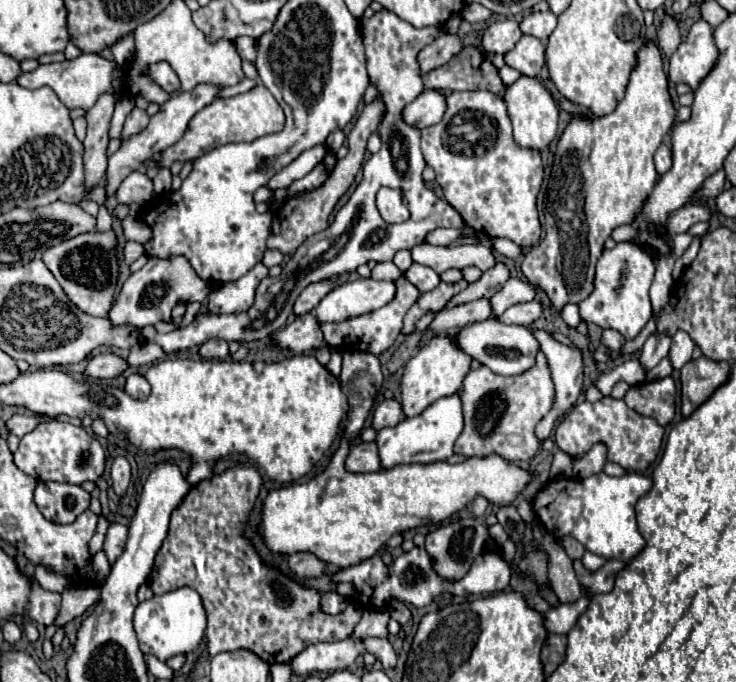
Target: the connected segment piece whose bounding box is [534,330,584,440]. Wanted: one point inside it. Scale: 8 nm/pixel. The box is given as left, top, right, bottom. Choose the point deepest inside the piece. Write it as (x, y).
(565, 364)

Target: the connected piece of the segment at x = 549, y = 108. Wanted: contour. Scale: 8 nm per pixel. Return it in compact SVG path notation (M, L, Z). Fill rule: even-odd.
M520 78L512 86L506 88L504 102L508 108L508 116L512 120L512 136L520 148L528 150L542 150L546 148L554 138L556 138L556 128L558 128L558 108L556 102L552 100L550 92L540 84L536 78Z

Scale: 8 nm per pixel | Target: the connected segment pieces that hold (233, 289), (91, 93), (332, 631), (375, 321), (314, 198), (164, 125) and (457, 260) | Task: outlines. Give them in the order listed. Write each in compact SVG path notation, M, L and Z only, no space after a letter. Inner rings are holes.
M260 262L242 278L222 284L222 288L210 292L208 308L214 314L240 314L254 304L254 292L262 278L268 276L268 268Z
M80 54L74 60L64 60L60 64L44 64L38 66L34 72L22 74L16 82L28 90L36 90L42 86L50 86L56 96L62 100L62 104L72 110L72 108L82 108L82 110L90 110L98 96L102 96L104 92L114 94L114 78L112 78L112 70L114 70L116 62L102 58L100 54Z
M236 466L232 470L226 470L224 474L216 474L192 486L180 506L170 516L170 530L162 548L156 554L152 574L148 576L148 586L154 594L164 594L182 586L190 586L202 596L208 614L206 638L210 656L226 650L248 648L268 664L282 664L290 662L308 644L336 642L350 636L354 626L362 618L362 610L354 602L350 602L344 612L328 616L326 612L320 612L318 590L304 588L278 568L262 562L254 544L244 536L244 528L258 498L260 486L262 478L254 466Z
M404 274L398 280L394 280L394 284L396 284L396 296L386 306L382 306L382 308L378 308L378 310L374 310L370 314L338 322L338 324L322 324L320 328L322 328L322 334L324 334L324 342L328 346L332 346L334 350L340 350L340 352L366 350L366 352L372 352L372 354L378 356L384 350L388 350L394 344L394 340L398 338L400 330L402 330L402 318L404 318L404 314L422 296L422 292L410 280L406 280Z
M376 98L372 104L364 106L364 110L362 110L362 114L358 116L358 120L356 120L352 132L348 134L348 154L346 154L346 158L342 158L342 160L336 162L336 166L334 166L334 170L330 172L328 180L326 180L320 188L316 188L316 190L312 190L312 192L304 192L304 194L300 194L300 196L294 196L294 198L286 200L286 204L274 214L272 234L270 234L270 238L268 238L268 248L270 248L270 250L280 250L282 254L292 256L292 254L296 252L296 248L298 248L308 236L312 236L312 234L322 232L322 230L328 228L330 214L332 214L336 202L340 200L340 196L352 186L352 182L354 182L354 178L356 178L356 174L358 174L358 170L360 170L360 166L362 166L362 160L364 160L366 140L368 140L368 136L370 136L372 132L378 130L378 124L380 124L380 120L382 120L382 114L384 114L384 104L380 102L380 98Z
M200 84L196 86L194 90L190 92L182 92L182 94L174 94L166 104L160 106L160 112L154 114L148 122L148 126L144 128L144 132L138 132L136 136L130 136L130 138L122 138L122 144L120 148L108 156L108 168L106 168L106 182L104 182L104 190L106 190L106 206L114 208L116 206L116 200L114 200L114 194L116 194L116 188L120 186L120 182L134 170L140 168L140 164L144 164L146 160L150 160L156 152L162 152L166 150L168 146L176 144L182 134L186 132L186 126L190 122L190 118L202 110L204 106L208 106L214 98L216 98L216 92L218 88L216 86L210 86L210 84Z
M482 232L482 238L474 244L456 244L456 246L432 246L428 242L412 248L414 262L432 268L434 272L442 274L450 268L466 268L476 266L482 272L494 266L494 250L492 250L492 238L488 238Z

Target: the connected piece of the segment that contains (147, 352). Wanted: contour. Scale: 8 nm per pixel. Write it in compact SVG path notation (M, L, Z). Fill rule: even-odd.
M140 342L136 344L132 350L130 350L130 356L126 358L126 362L132 366L132 368L140 368L140 366L148 366L152 364L154 360L162 358L164 356L164 350L156 344L148 344L148 342Z

